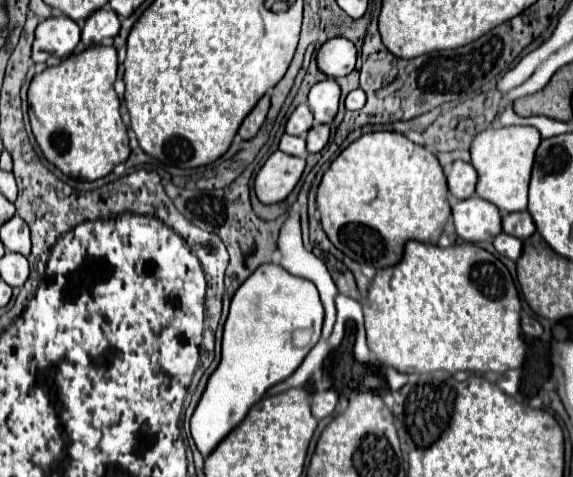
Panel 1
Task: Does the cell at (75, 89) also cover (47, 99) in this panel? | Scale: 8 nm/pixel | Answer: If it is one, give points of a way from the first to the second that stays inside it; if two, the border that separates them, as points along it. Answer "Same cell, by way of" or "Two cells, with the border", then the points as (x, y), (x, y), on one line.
Same cell, by way of (55, 101)

